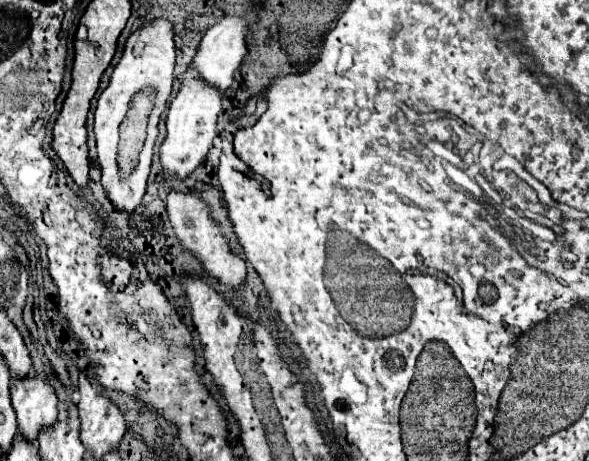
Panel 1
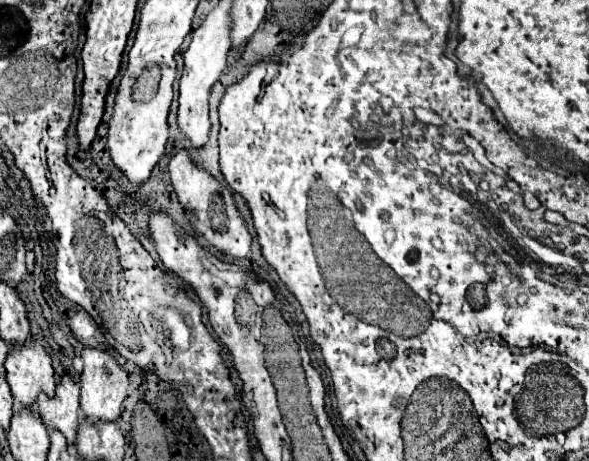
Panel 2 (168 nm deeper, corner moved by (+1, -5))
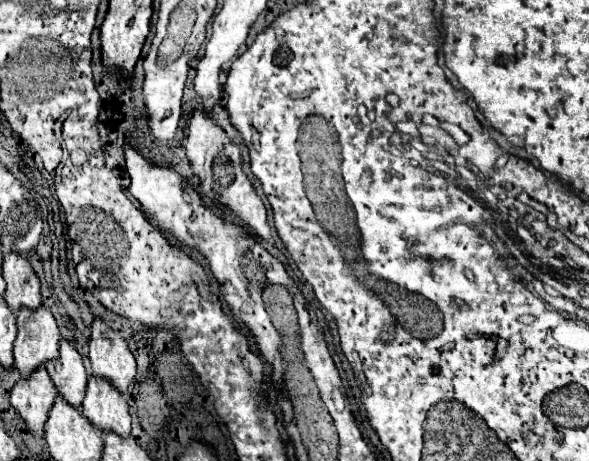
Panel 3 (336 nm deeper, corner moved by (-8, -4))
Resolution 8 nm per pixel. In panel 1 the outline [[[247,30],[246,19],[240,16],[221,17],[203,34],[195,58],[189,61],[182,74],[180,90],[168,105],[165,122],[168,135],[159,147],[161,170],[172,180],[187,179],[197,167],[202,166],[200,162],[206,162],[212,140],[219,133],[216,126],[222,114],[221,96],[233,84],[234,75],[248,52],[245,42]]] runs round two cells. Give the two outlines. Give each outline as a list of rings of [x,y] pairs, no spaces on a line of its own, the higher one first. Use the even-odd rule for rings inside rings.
[[[240,16],[221,17],[217,24],[206,30],[199,42],[197,53],[193,58],[195,68],[199,69],[201,76],[208,83],[213,84],[221,96],[233,84],[234,75],[242,63],[244,55],[248,52],[245,42],[247,30],[248,22],[246,19],[240,18]]]
[[[189,61],[186,71],[182,74],[178,94],[169,101],[165,122],[168,135],[159,147],[161,170],[170,175],[172,180],[187,179],[197,167],[202,166],[200,162],[206,162],[205,157],[213,143],[212,140],[219,133],[216,126],[222,114],[220,101],[220,92],[201,76],[199,69],[195,68],[195,61]]]

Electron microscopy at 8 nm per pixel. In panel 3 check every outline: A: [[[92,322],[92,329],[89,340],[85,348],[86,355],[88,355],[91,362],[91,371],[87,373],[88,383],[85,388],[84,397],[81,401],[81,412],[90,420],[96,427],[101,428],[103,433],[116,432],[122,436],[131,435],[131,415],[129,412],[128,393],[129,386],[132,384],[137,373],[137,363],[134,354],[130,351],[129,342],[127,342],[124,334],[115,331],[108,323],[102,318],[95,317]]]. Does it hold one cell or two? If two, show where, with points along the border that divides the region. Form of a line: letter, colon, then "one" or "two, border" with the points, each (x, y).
A: two, border (91, 371), (106, 377), (120, 391), (127, 395)

